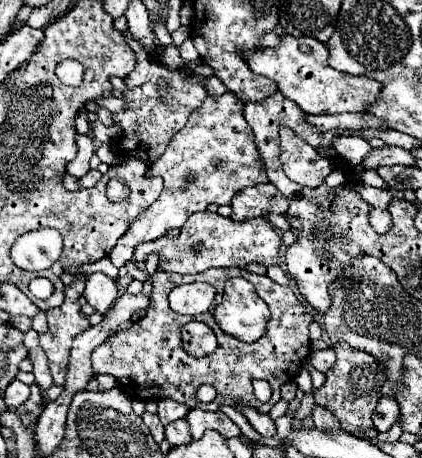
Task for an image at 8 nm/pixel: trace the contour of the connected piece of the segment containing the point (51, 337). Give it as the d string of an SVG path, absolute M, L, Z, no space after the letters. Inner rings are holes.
M77 280L71 286L65 286L65 302L59 308L47 310L47 324L49 332L41 334L41 346L49 360L49 370L53 376L55 386L63 386L65 370L69 364L71 340L89 328L89 320L81 312L79 296L83 294L85 282Z

